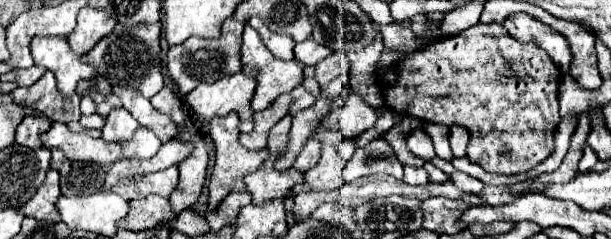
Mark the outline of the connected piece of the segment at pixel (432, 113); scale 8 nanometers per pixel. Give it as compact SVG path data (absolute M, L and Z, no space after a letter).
M482 24L474 25L474 27L468 27L456 35L448 35L448 37L442 37L418 51L412 51L410 55L406 55L404 59L400 59L398 63L392 65L394 69L394 83L380 83L380 89L382 89L382 95L384 95L384 101L386 105L396 111L396 113L404 113L404 115L410 115L410 117L416 117L416 119L424 119L424 121L430 121L430 123L444 123L444 125L460 125L464 129L468 129L470 133L470 141L468 141L468 149L466 149L466 155L472 163L478 163L482 169L486 171L492 171L492 173L502 173L502 175L514 175L514 173L526 173L530 169L534 169L538 163L542 163L552 151L554 151L554 131L556 131L556 125L560 123L560 117L558 117L558 85L560 85L560 71L556 71L556 65L552 63L552 59L546 55L546 51L542 51L538 45L532 45L532 43L520 43L516 39L512 38L506 29L500 24Z

